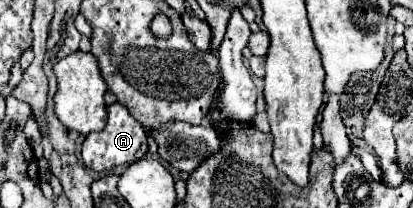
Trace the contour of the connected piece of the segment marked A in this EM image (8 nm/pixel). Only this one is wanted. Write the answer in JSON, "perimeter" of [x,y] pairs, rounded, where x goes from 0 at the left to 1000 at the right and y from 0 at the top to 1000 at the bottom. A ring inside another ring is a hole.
{"perimeter":[[[271,500],[271,510],[262,510],[262,596],[252,606],[252,625],[223,635],[208,654],[208,673],[199,692],[199,769],[203,769],[208,808],[232,817],[232,827],[320,788],[320,779],[334,779],[358,731],[354,673],[358,673],[358,644],[349,625],[349,606],[334,596],[334,577],[324,577],[315,558],[310,519],[295,500]]]}

